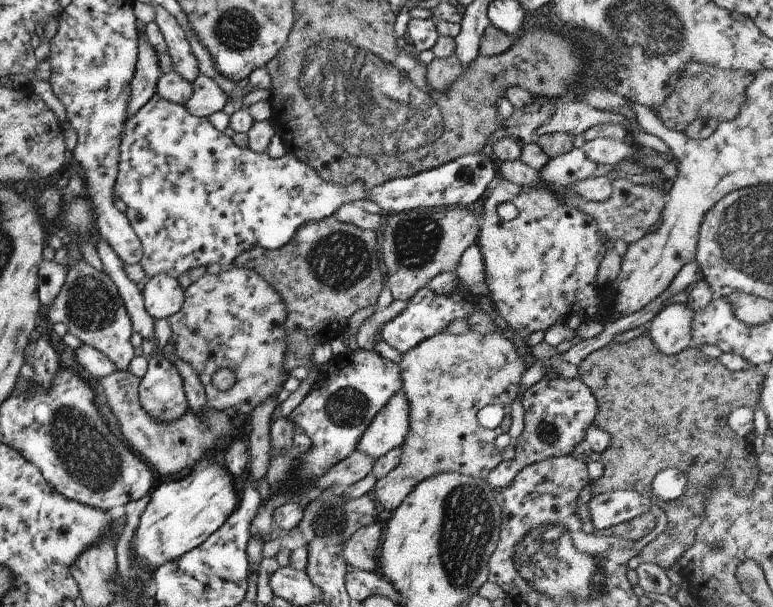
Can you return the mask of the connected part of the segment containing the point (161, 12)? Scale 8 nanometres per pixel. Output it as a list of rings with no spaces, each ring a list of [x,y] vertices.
[[[153,5],[153,7],[155,13],[154,23],[158,26],[159,32],[164,38],[172,70],[187,82],[192,83],[200,72],[183,29],[167,9],[159,5]]]

